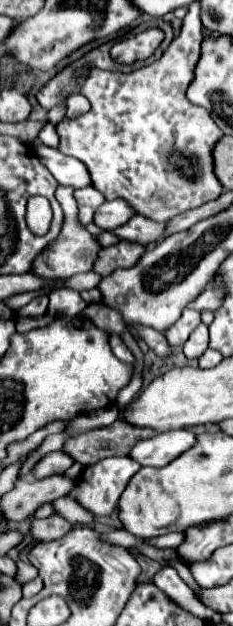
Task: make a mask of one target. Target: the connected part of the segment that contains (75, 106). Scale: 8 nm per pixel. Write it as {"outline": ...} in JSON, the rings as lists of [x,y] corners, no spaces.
{"outline":[[[75,92],[75,94],[71,94],[69,100],[67,100],[67,118],[77,118],[77,116],[81,116],[83,112],[87,112],[89,108],[91,108],[91,106],[89,106],[89,100],[87,100],[83,94]]]}

